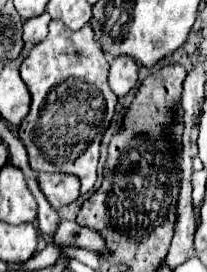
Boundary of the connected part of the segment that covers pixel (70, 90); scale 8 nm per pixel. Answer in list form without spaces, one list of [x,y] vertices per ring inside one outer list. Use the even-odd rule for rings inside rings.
[[[60,20],[50,22],[48,36],[36,44],[26,60],[20,66],[22,80],[26,82],[32,94],[32,108],[28,116],[20,122],[20,140],[24,142],[30,158],[30,168],[34,172],[66,172],[74,174],[82,182],[82,194],[88,192],[96,182],[96,168],[98,168],[98,150],[102,134],[106,132],[118,96],[108,86],[108,60],[100,50],[94,30],[90,24],[82,26],[78,32],[66,28]]]

